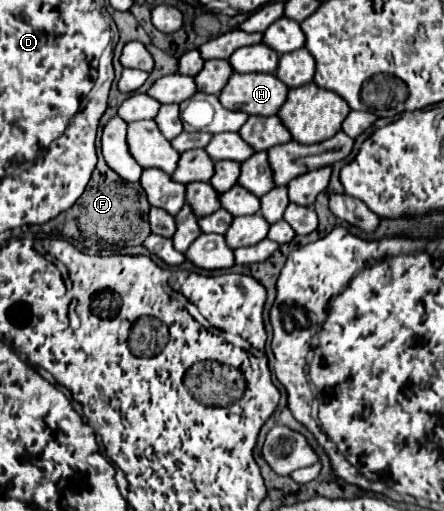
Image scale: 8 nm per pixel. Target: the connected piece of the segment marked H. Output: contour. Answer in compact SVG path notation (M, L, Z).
M232 73L220 93L220 103L248 115L276 115L288 87L274 73Z

